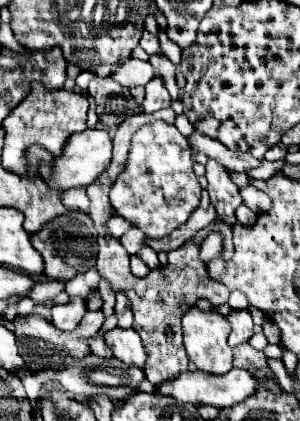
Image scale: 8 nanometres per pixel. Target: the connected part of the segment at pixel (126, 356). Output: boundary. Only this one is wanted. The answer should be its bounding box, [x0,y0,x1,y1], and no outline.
[105,327,147,369]

